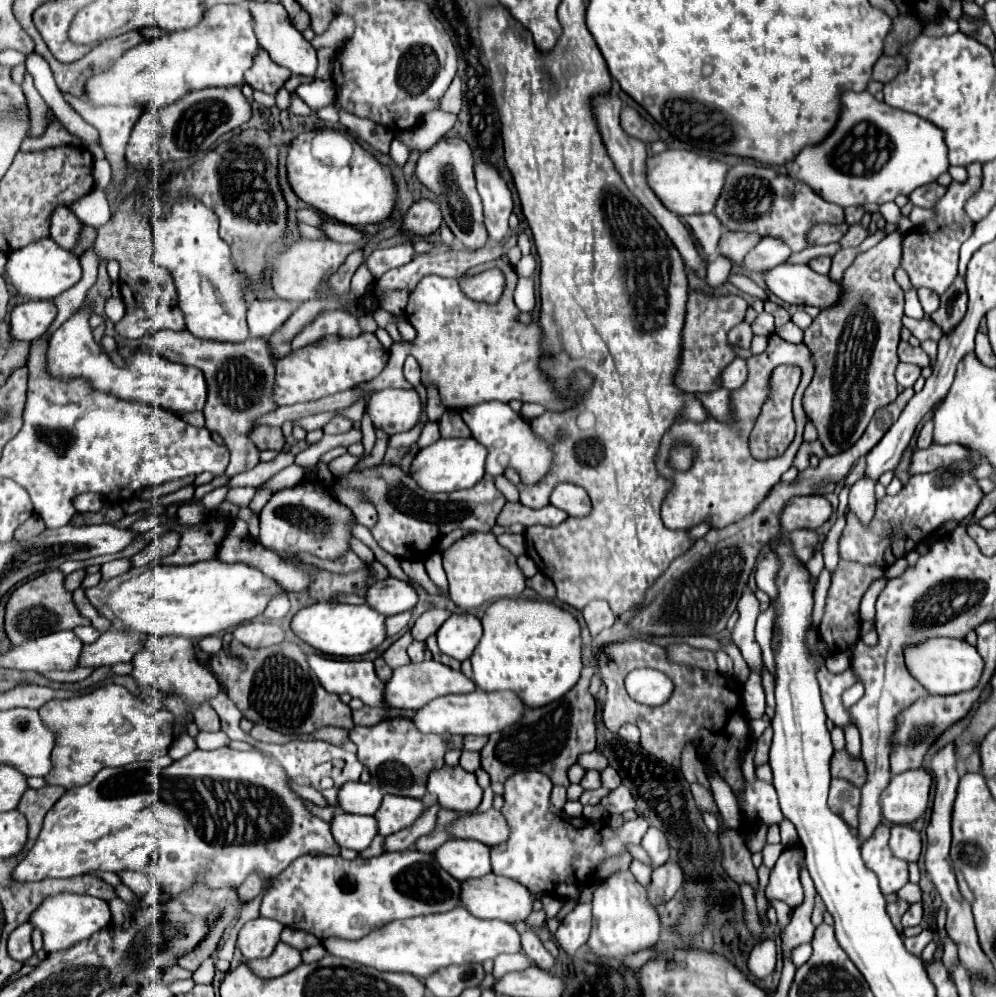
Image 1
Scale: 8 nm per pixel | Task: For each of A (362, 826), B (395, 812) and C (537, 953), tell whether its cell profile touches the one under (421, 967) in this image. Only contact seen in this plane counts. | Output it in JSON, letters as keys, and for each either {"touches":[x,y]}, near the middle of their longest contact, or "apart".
{"A":"apart","B":"apart","C":{"touches":[520,941]}}

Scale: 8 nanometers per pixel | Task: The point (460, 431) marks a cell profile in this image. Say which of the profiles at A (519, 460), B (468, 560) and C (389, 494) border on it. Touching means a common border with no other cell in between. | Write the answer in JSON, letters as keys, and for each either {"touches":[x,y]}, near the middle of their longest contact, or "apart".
{"A":{"touches":[465,423]},"B":"apart","C":"apart"}

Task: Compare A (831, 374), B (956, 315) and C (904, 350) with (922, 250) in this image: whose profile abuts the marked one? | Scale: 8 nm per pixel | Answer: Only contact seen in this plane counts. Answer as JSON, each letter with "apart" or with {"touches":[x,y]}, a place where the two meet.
{"A":{"touches":[902,249]},"B":{"touches":[949,286]},"C":"apart"}

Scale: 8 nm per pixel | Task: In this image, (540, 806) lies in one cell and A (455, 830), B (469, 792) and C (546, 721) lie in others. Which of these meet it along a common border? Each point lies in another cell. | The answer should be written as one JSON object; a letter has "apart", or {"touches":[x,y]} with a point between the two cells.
{"A":{"touches":[507,827]},"B":"apart","C":{"touches":[527,769]}}

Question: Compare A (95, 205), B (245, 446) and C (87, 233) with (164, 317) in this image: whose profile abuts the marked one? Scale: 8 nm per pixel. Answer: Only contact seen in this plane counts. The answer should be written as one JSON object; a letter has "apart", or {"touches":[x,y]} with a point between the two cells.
{"A":{"touches":[105,222]},"B":{"touches":[167,329]},"C":{"touches":[95,239]}}

